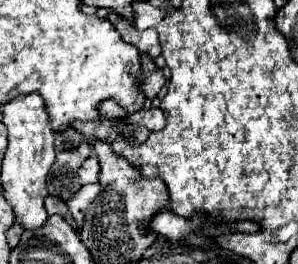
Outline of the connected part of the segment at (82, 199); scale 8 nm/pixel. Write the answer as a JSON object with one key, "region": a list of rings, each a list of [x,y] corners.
{"region":[[[98,182],[88,184],[88,186],[82,186],[76,192],[76,196],[72,196],[72,200],[68,200],[68,208],[72,212],[72,218],[74,218],[76,226],[78,226],[78,230],[84,226],[84,212],[92,204],[92,200],[98,196],[98,192],[100,192],[100,184]]]}

